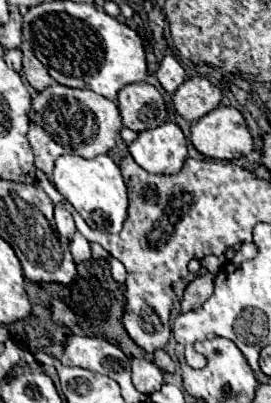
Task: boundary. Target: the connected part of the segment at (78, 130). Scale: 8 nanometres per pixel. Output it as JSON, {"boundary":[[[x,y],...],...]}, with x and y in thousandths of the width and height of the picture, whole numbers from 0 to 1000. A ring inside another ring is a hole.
{"boundary":[[[221,206],[140,226],[118,241],[111,270],[111,320],[96,330],[103,355],[133,390],[133,414],[192,439],[192,419],[229,385],[295,385],[339,395],[369,380],[399,380],[428,360],[428,340],[458,315],[435,261],[391,241],[354,236],[332,221],[266,221]]]}

